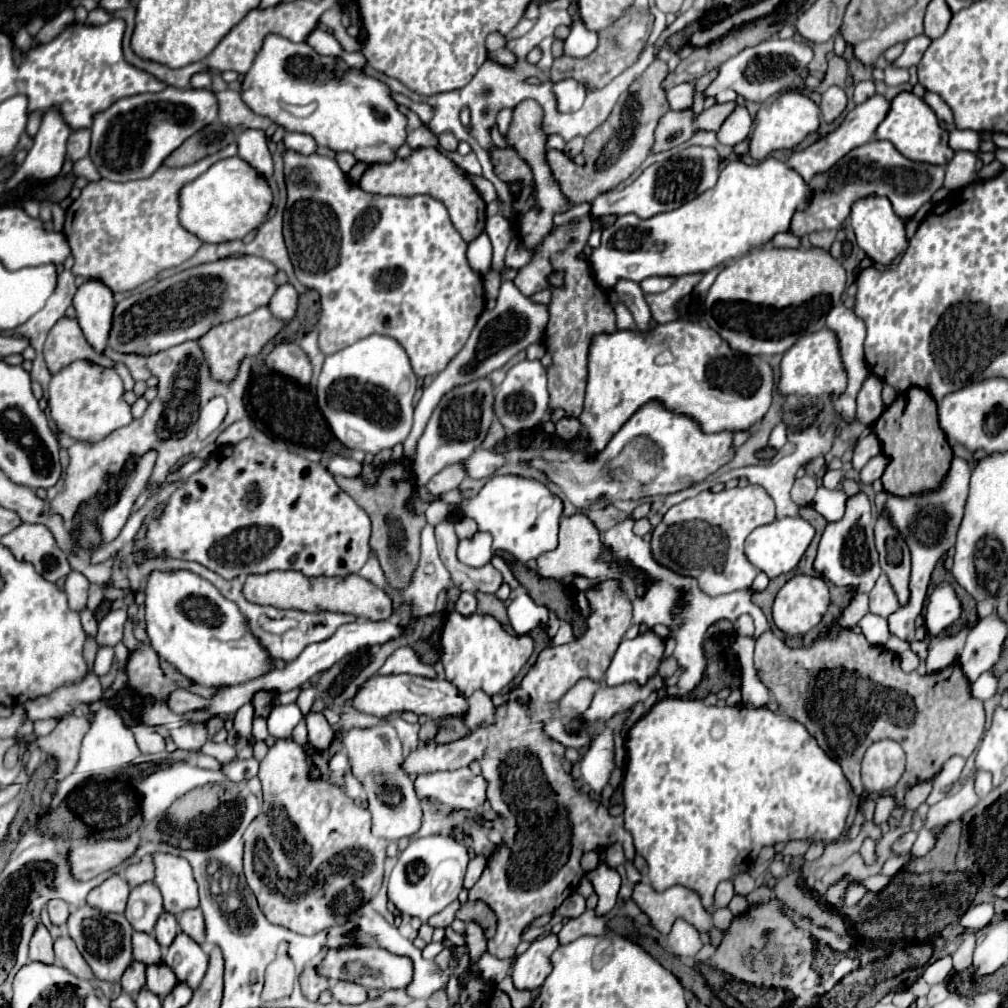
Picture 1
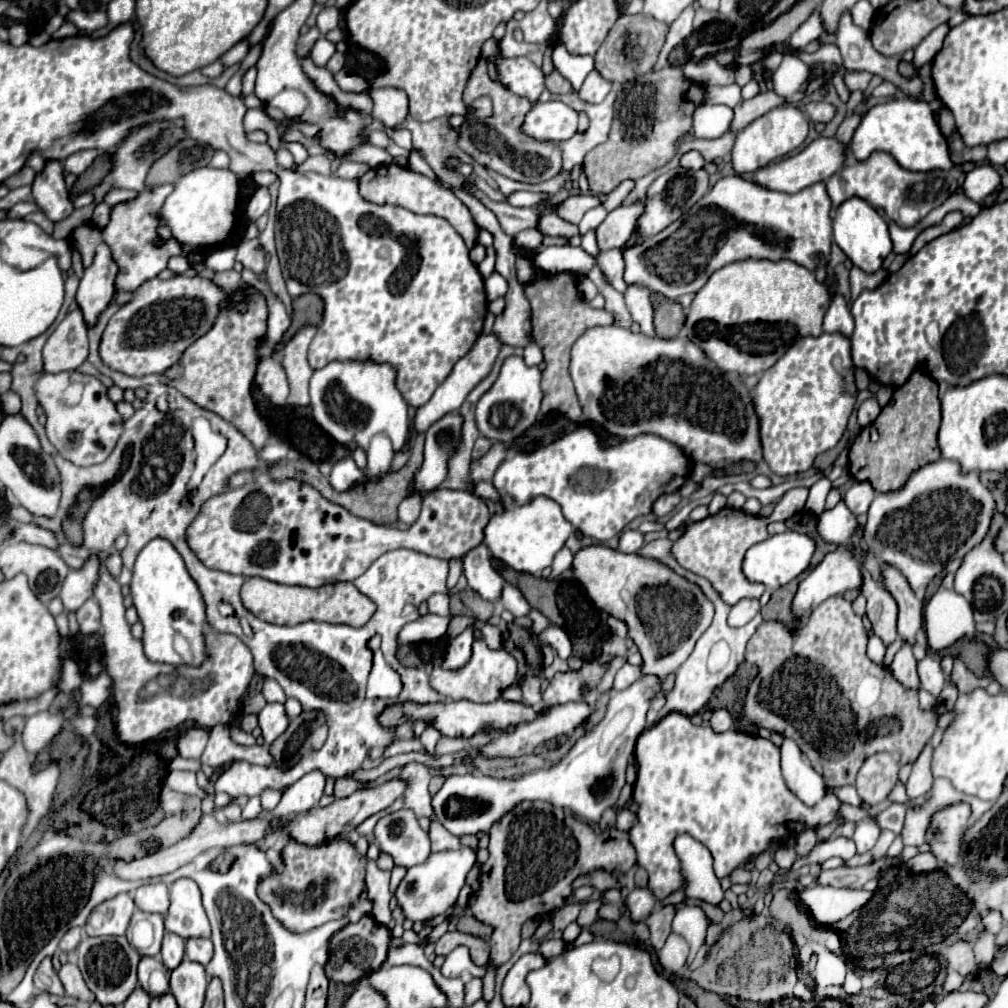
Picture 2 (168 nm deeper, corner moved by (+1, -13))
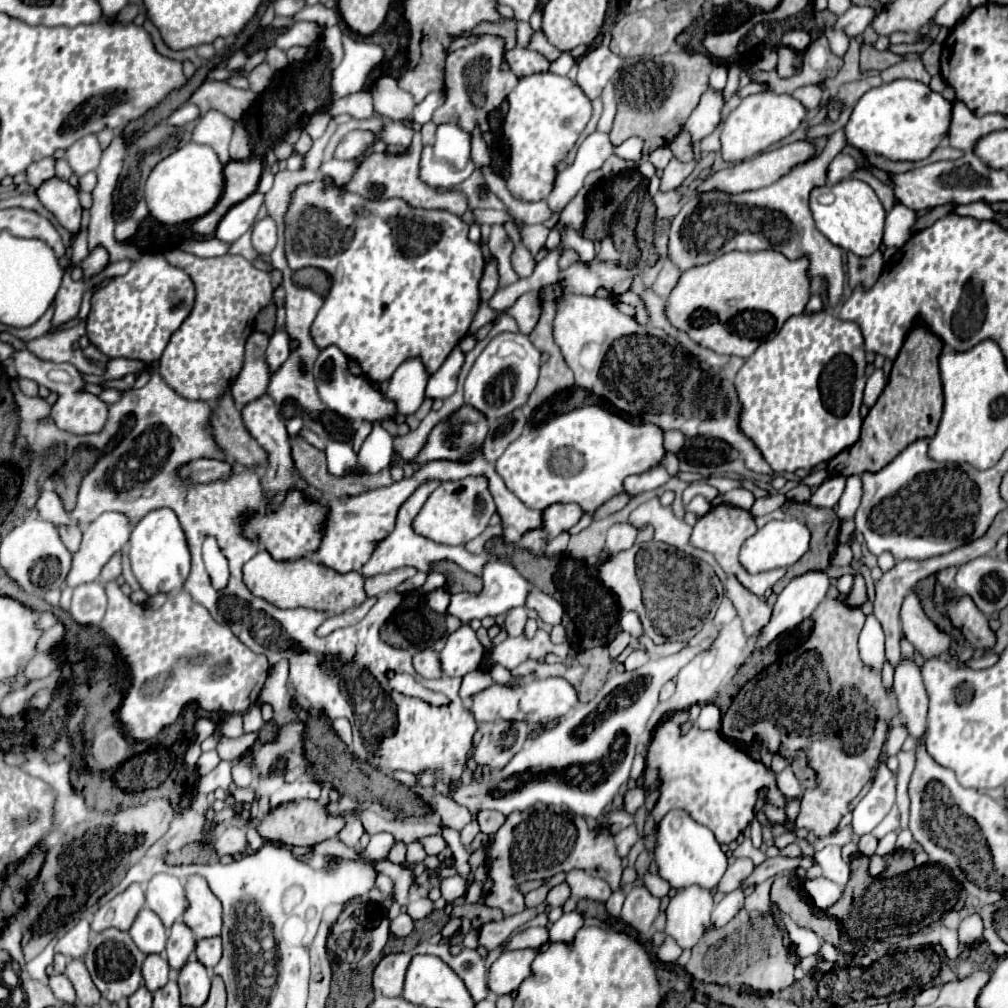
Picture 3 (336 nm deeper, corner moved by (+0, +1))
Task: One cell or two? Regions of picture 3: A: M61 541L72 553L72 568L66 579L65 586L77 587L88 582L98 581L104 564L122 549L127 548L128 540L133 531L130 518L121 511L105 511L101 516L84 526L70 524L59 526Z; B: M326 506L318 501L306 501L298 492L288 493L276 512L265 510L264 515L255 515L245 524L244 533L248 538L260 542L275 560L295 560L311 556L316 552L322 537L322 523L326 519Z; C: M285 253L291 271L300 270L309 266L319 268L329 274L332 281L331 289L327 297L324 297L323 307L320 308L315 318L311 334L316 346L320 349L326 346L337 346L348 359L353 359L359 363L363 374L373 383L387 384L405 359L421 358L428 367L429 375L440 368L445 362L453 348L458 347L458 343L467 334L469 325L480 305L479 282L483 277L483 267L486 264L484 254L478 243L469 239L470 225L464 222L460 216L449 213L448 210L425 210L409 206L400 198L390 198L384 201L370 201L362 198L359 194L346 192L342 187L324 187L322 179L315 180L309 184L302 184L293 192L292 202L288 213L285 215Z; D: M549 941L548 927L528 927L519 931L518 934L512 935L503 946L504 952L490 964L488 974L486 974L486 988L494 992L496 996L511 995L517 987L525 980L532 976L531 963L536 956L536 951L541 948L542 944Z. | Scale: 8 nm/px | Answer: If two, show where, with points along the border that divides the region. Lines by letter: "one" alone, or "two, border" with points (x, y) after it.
A: two, border (81, 526), (81, 541), (73, 555)
B: one
C: one
D: two, border (536, 950), (524, 947), (504, 951)

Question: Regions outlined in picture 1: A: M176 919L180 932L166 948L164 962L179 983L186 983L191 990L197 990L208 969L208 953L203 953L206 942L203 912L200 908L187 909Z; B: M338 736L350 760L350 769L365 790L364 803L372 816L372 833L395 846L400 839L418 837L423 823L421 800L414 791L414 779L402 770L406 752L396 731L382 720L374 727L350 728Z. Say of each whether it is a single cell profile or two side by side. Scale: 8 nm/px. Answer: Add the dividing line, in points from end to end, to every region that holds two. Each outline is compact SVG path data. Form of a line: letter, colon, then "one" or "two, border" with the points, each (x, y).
A: two, border (180, 932), (188, 934), (199, 944), (203, 945)
B: one

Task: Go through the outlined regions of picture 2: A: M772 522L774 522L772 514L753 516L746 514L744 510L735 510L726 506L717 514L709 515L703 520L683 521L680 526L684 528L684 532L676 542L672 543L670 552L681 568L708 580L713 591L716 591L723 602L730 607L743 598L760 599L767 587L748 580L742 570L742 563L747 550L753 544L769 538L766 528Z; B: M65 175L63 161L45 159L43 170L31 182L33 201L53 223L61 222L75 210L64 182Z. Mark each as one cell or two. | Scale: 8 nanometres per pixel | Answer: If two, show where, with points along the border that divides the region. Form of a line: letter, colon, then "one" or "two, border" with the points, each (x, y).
A: one
B: one

